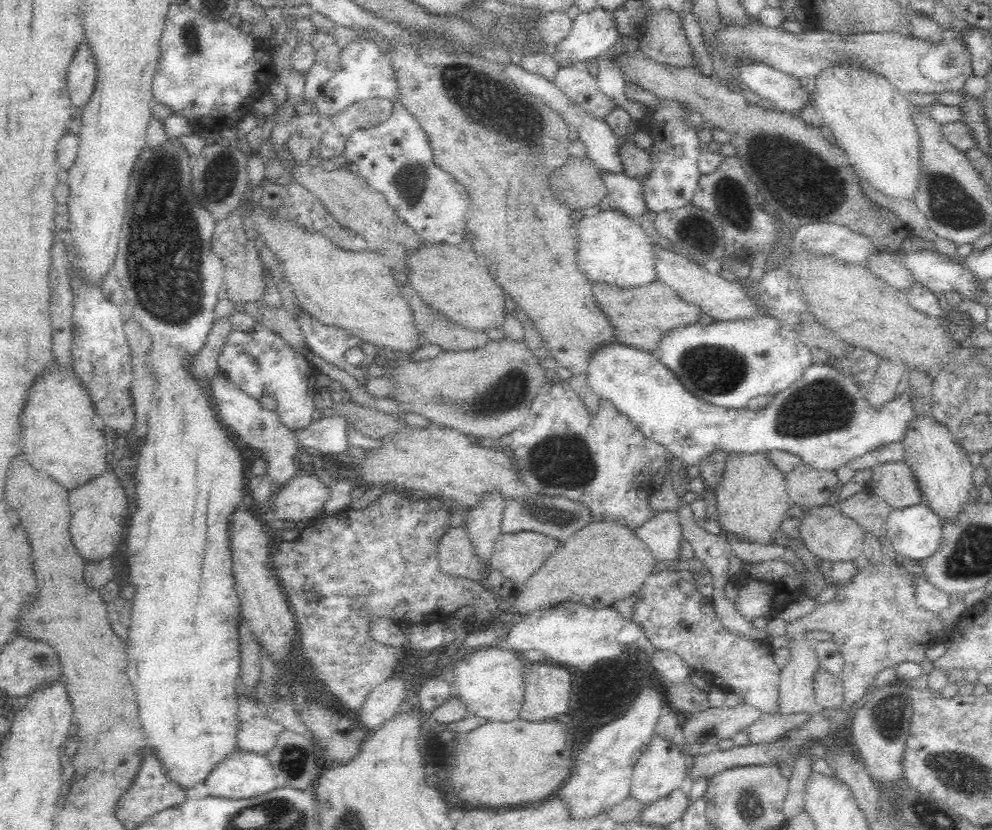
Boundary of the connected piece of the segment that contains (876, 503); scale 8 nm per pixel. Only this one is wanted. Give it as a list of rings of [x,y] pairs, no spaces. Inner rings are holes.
[[[856,493],[846,498],[840,504],[839,509],[862,525],[865,530],[870,529],[876,532],[878,538],[886,535],[890,509],[886,502],[876,495]]]

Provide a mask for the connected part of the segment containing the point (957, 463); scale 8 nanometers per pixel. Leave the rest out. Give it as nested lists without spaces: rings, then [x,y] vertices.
[[[914,411],[902,434],[903,461],[911,466],[922,493],[922,504],[933,509],[940,517],[958,512],[958,506],[974,492],[973,467],[970,455],[953,435],[952,428],[932,414]]]

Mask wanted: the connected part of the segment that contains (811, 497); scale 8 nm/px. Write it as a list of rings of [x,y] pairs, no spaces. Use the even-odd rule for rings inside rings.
[[[804,462],[786,475],[786,484],[791,500],[801,506],[806,504],[810,506],[822,506],[822,504],[826,504],[826,501],[832,494],[838,493],[836,485],[839,482],[840,480],[834,470],[818,470]]]

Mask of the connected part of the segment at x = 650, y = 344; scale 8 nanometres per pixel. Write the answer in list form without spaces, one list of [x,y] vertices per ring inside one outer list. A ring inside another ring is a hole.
[[[656,279],[644,285],[629,288],[593,284],[593,290],[594,297],[598,297],[601,307],[608,311],[610,319],[614,321],[614,325],[618,326],[618,335],[620,335],[618,340],[623,345],[657,353],[660,343],[666,337],[682,328],[700,324],[702,307],[678,297],[672,288]]]

